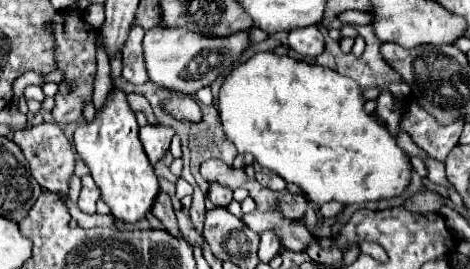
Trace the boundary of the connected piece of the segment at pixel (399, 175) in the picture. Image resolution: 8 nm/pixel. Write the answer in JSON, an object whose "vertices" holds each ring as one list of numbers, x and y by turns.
{"vertices":[[256,52,224,76,218,96,218,116,226,138,240,154,252,154,262,168,296,184,316,204,326,202,360,204,400,194,410,180,410,162,404,150,396,146,394,136,384,124,362,110,364,98,358,82,340,76,336,70,278,56,274,52]]}

